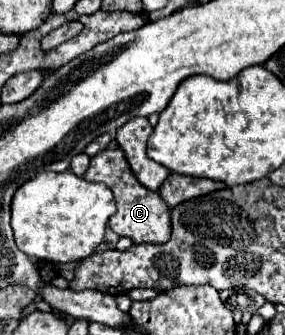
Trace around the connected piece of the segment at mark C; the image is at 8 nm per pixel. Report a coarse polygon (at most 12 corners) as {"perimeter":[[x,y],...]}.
{"perimeter":[[120,149],[90,159],[86,181],[112,189],[110,229],[166,243],[170,209],[132,173]]}

